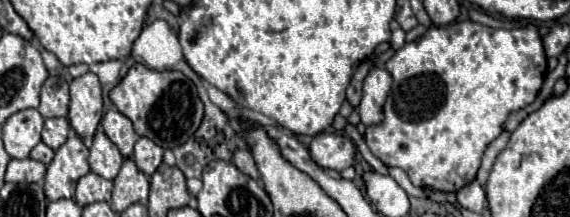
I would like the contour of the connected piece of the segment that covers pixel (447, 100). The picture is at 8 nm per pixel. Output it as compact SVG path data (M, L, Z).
M455 21L451 25L445 25L445 27L429 27L427 33L423 37L419 37L417 41L411 41L411 43L405 43L401 49L397 49L397 53L385 63L385 69L391 73L393 77L393 85L391 85L391 93L387 97L387 103L385 103L385 119L383 123L379 125L371 125L367 127L367 145L371 149L371 153L375 157L379 157L387 167L401 167L411 183L415 187L429 187L429 189L435 189L435 191L443 191L443 193L457 193L459 189L463 189L463 185L471 183L475 179L475 173L479 169L479 163L481 163L481 155L483 151L487 149L487 145L497 139L503 131L503 123L507 119L507 115L515 109L521 109L529 103L533 103L533 99L537 97L541 85L543 85L543 79L545 79L545 73L547 73L547 57L545 57L545 51L543 51L543 43L541 43L541 37L537 33L537 27L531 25L525 27L525 29L515 29L515 35L513 31L507 31L507 29L489 29L481 23L475 23L475 21Z

